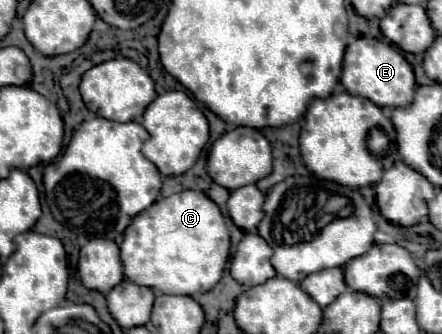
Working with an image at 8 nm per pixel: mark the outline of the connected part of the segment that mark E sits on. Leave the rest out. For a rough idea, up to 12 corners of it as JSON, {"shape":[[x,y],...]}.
{"shape":[[388,43],[346,47],[340,83],[378,107],[410,105],[410,63]]}

